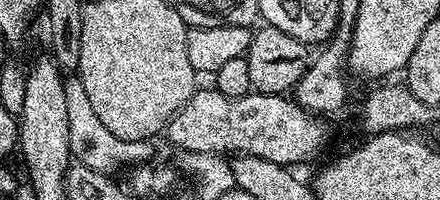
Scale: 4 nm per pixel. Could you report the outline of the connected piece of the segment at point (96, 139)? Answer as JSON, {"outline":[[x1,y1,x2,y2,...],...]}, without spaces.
{"outline":[[73,73,65,80,65,92,67,93,67,133,69,134,69,154,76,162,87,165,87,169,117,173,120,167,126,169,134,165,145,165,150,162,153,155,153,143,148,139,143,141,123,141,123,137,115,137,99,116,95,114,95,108,91,106,91,100,87,97,87,89,83,89,83,81,80,75]]}

